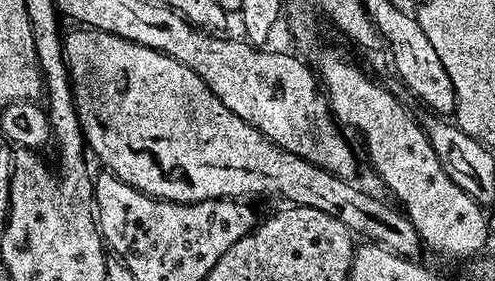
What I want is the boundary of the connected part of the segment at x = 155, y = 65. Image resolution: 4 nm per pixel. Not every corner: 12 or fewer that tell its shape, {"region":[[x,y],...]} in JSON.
{"region":[[63,40],[87,149],[151,198],[277,194],[391,254],[403,209],[273,144],[186,64]]}

